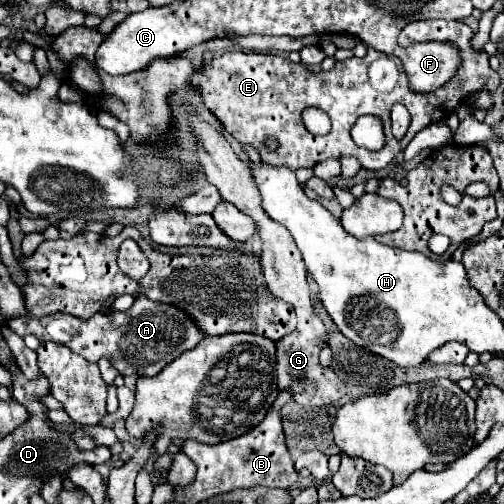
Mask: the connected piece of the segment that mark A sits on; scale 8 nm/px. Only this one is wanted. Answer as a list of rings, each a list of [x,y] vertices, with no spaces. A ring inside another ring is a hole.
[[[139,294],[135,298],[133,306],[125,312],[105,312],[105,314],[99,312],[89,320],[81,320],[75,316],[65,316],[65,314],[51,314],[51,316],[43,316],[43,318],[15,316],[15,318],[9,318],[7,326],[19,336],[33,334],[39,340],[53,340],[53,342],[65,344],[75,354],[81,354],[85,360],[89,360],[91,363],[97,363],[99,358],[107,357],[122,376],[128,374],[155,376],[159,370],[163,370],[167,364],[171,364],[183,352],[195,348],[205,338],[205,334],[201,334],[201,330],[197,330],[193,318],[189,318],[189,314],[185,314],[185,310],[177,310],[177,306],[165,306],[163,302],[153,302],[153,300],[145,298],[145,294]]]

